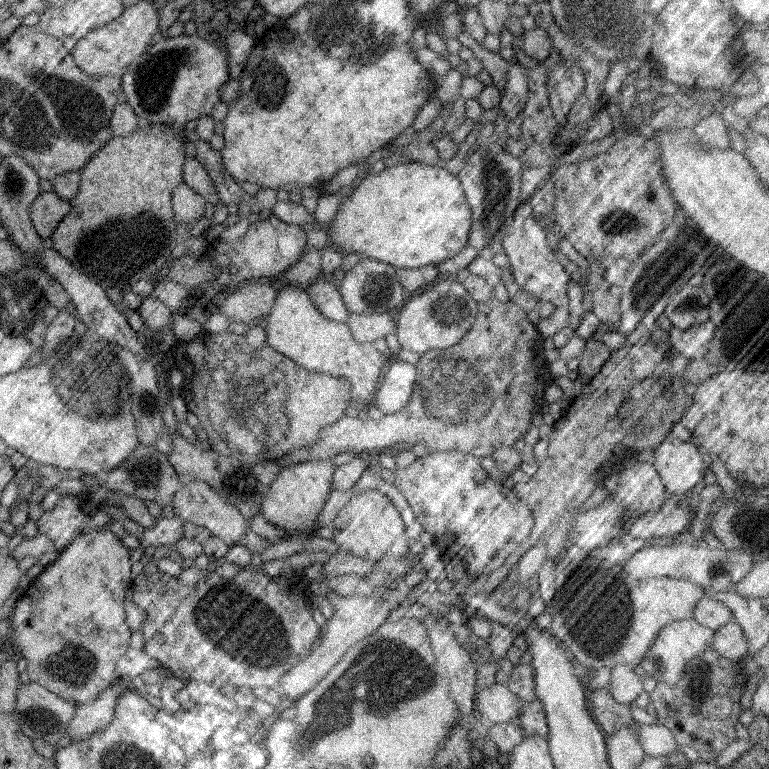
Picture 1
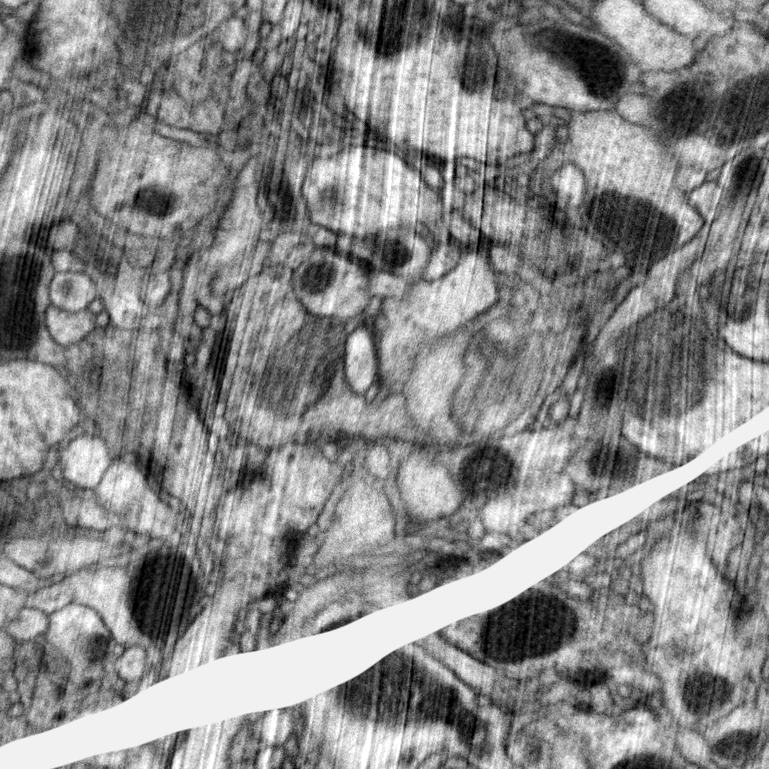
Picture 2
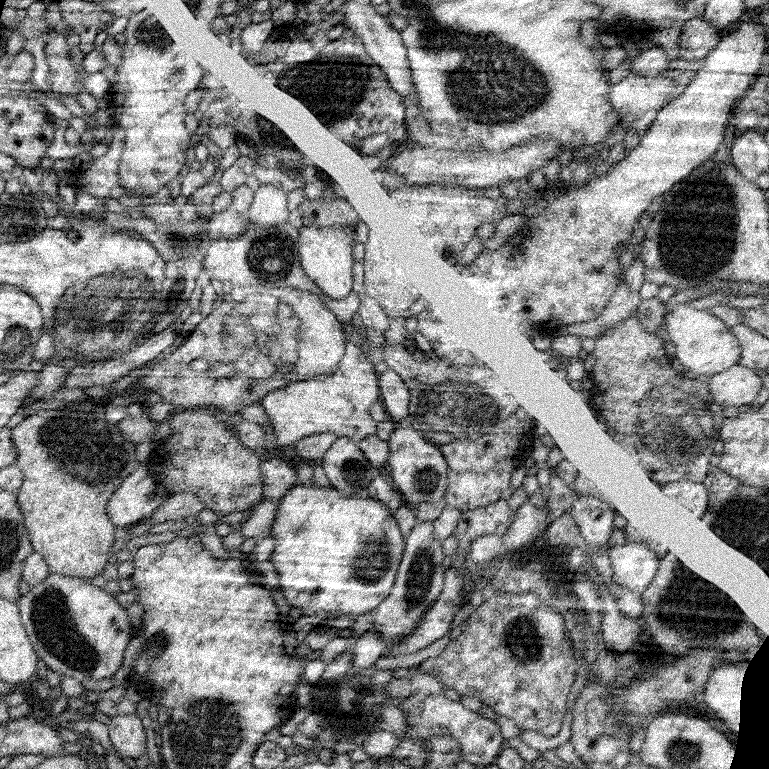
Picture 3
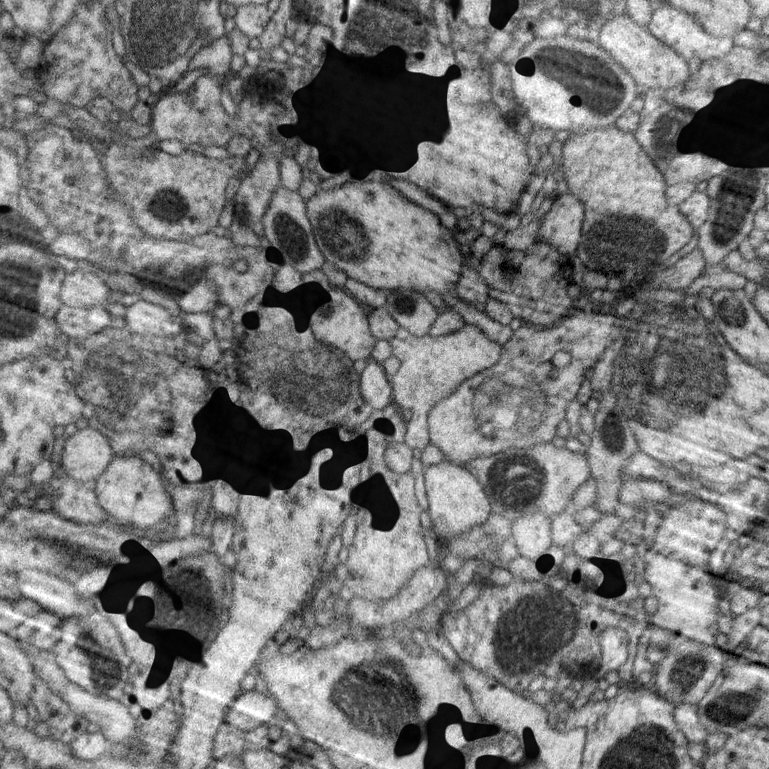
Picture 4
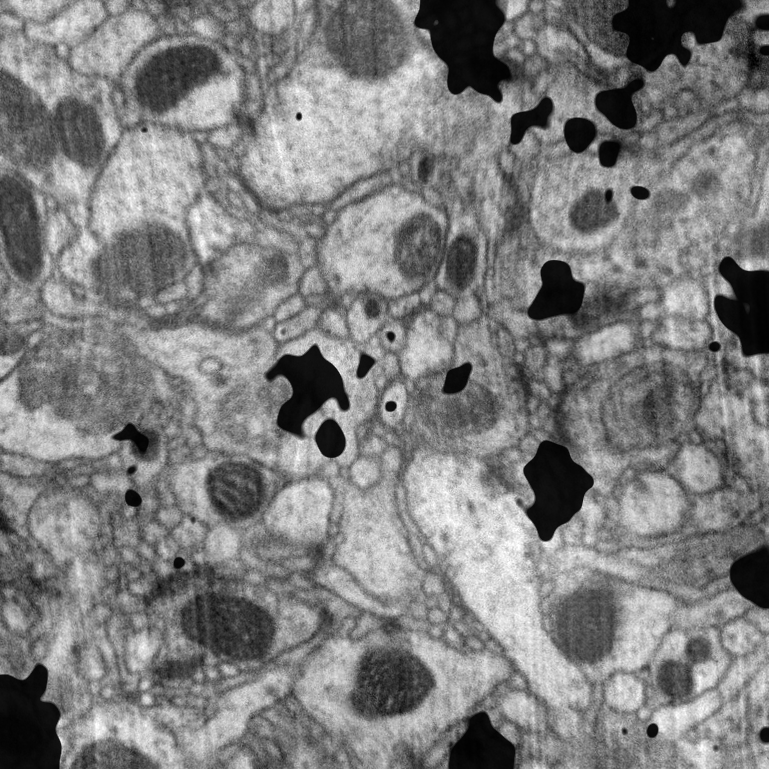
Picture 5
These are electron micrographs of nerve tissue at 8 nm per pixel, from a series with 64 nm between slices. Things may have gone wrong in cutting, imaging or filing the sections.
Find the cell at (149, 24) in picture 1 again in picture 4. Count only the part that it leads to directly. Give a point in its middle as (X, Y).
(653, 64)

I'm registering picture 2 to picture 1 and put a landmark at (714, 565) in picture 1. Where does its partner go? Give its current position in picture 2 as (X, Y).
(51, 555)

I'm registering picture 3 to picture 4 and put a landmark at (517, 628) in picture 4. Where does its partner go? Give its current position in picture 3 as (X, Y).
(336, 97)

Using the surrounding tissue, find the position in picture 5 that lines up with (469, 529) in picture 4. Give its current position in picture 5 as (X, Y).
(286, 535)

